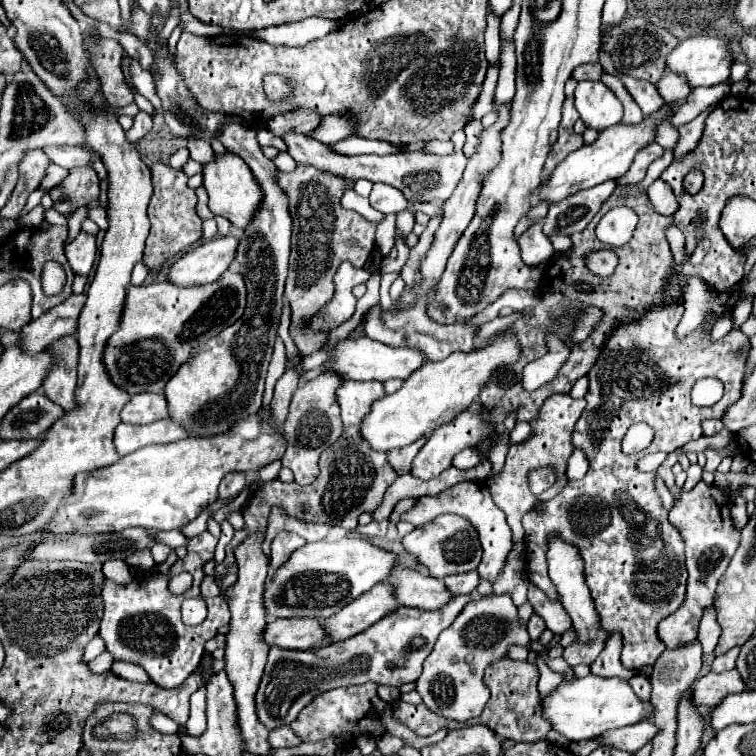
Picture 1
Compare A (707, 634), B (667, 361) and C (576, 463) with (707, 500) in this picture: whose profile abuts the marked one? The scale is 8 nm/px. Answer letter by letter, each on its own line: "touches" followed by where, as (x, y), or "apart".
A: touches (700, 620)
B: touches (686, 579)
C: apart

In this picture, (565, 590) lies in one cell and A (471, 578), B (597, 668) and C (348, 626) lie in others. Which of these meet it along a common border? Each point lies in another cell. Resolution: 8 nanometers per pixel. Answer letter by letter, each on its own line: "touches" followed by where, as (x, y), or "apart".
A: apart
B: touches (601, 650)
C: apart

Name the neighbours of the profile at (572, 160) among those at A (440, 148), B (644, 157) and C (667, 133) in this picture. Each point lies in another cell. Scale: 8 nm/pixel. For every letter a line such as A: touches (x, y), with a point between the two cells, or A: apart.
A: apart
B: touches (633, 160)
C: touches (657, 128)

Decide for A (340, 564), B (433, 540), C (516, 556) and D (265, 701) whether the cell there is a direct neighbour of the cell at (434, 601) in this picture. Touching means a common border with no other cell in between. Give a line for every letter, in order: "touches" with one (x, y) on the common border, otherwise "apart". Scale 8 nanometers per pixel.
A: touches (389, 574)
B: touches (434, 576)
C: apart
D: touches (428, 610)

